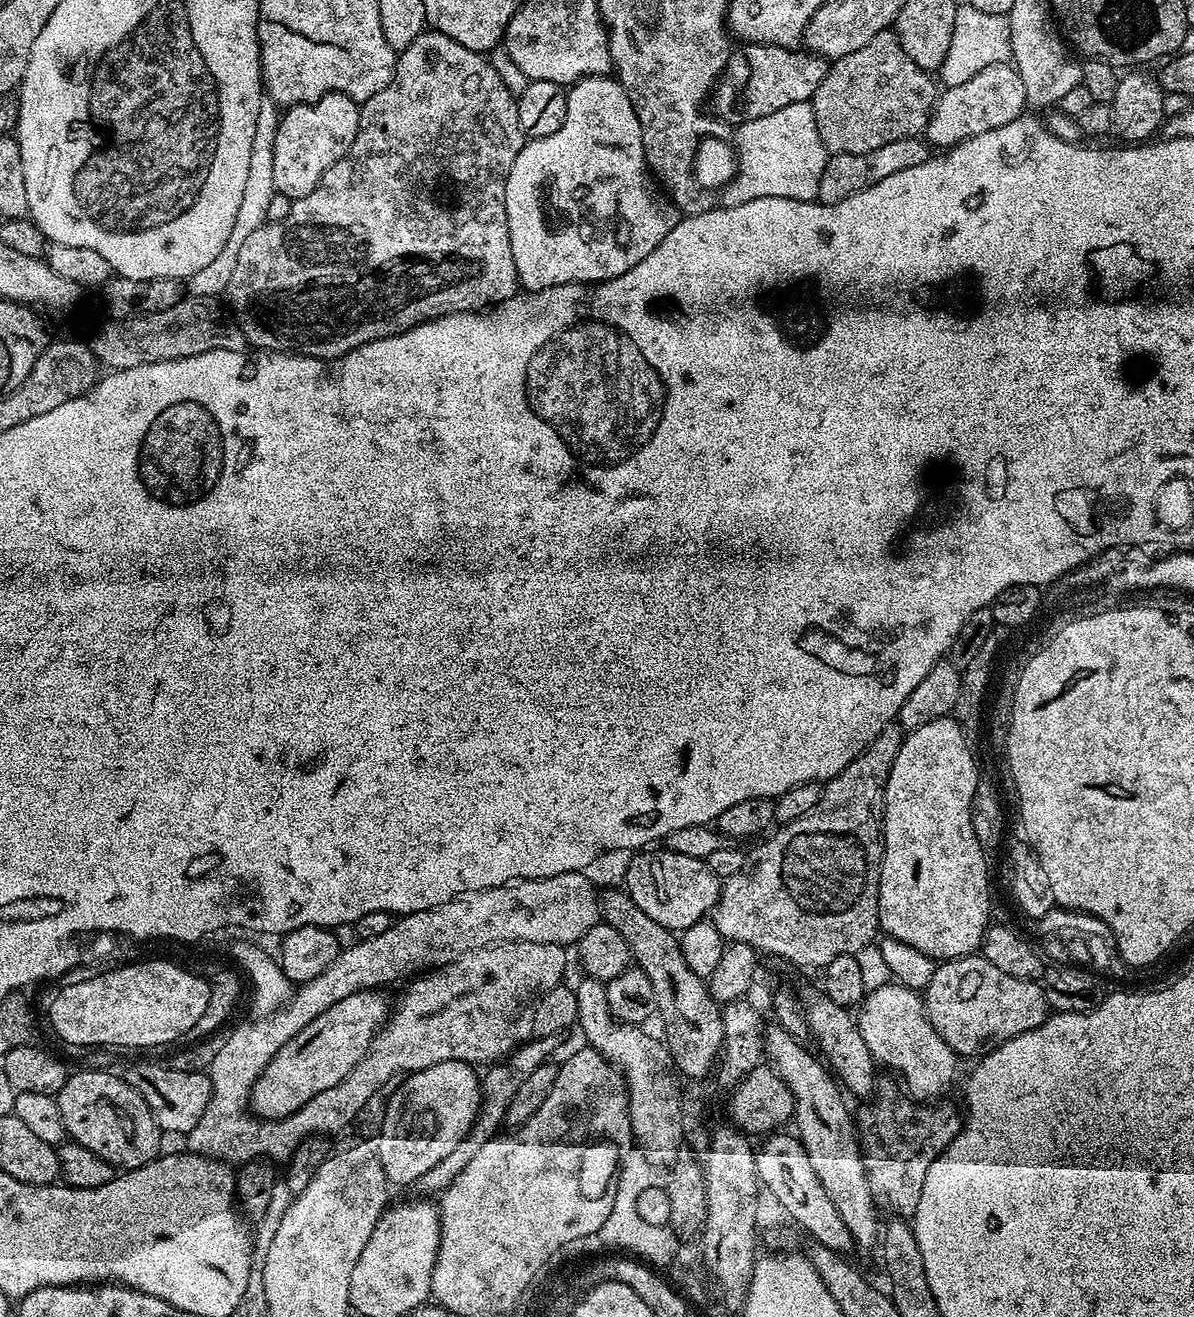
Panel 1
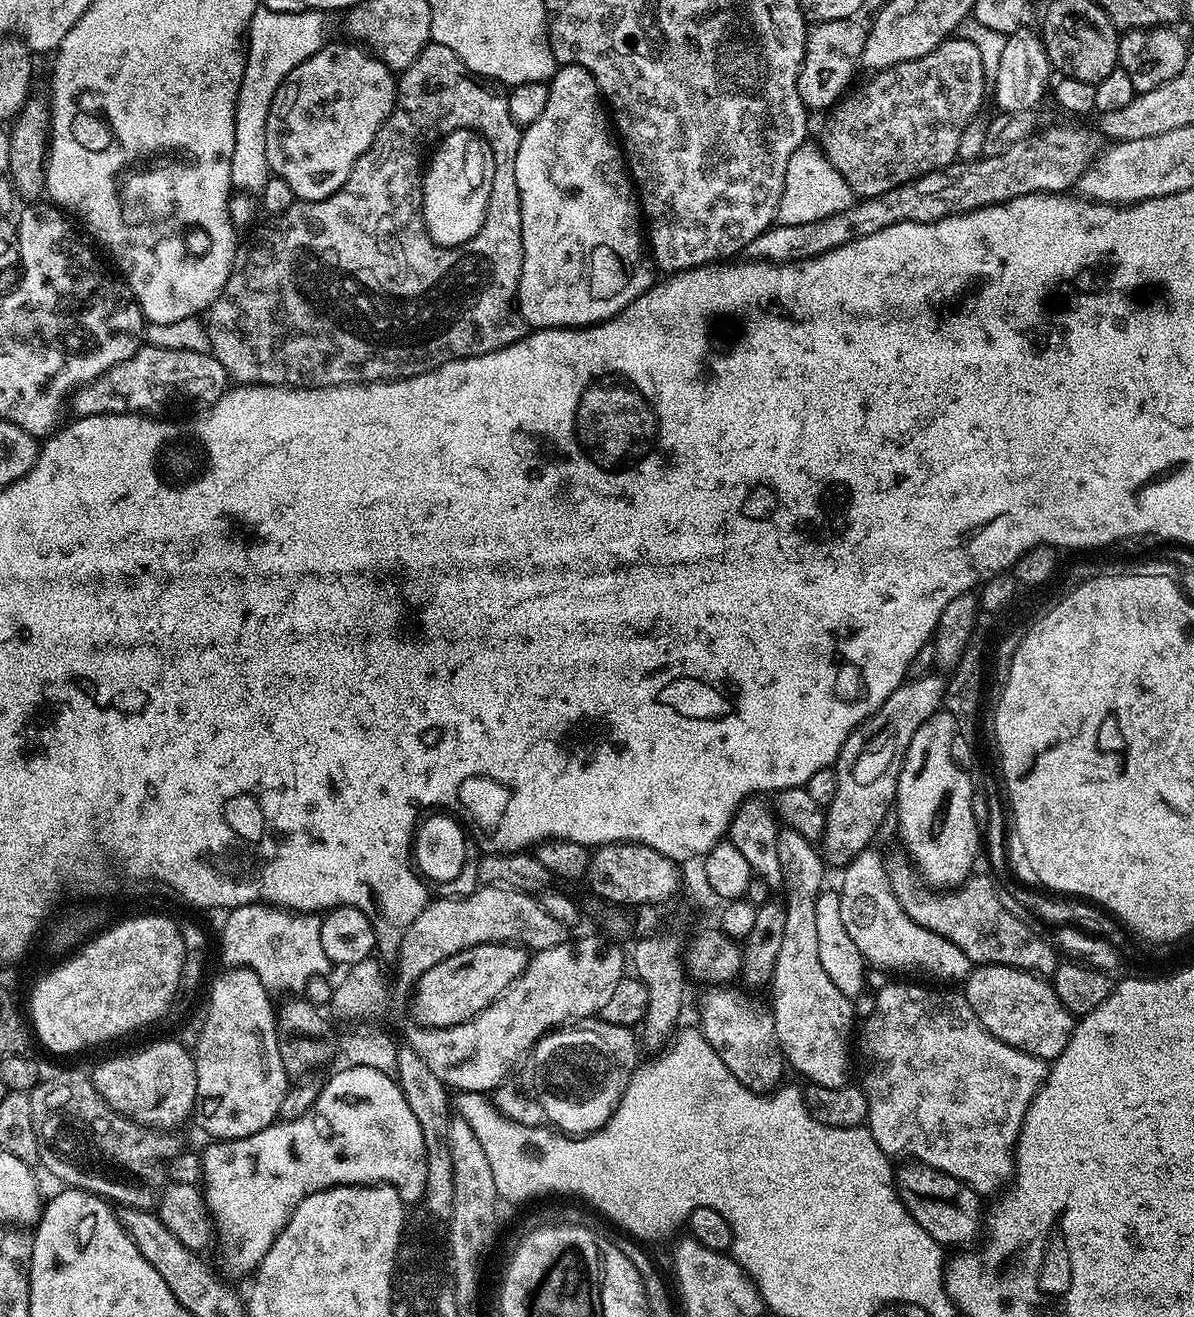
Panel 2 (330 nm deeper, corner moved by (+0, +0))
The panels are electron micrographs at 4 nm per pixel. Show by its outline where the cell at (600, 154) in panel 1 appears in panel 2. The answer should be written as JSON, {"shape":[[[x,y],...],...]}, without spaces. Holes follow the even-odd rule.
{"shape":[[[577,64],[559,65],[551,80],[547,81],[547,86],[546,110],[542,110],[542,118],[538,118],[538,122],[529,124],[523,129],[518,146],[518,158],[514,162],[514,174],[520,195],[522,250],[524,251],[516,302],[520,309],[520,316],[529,329],[587,328],[589,324],[601,324],[611,316],[617,316],[630,302],[637,300],[643,292],[647,292],[654,283],[654,277],[652,277],[654,268],[646,259],[646,240],[642,235],[642,209],[626,167],[626,157],[621,145],[614,139],[614,132],[610,127],[610,116],[602,103],[600,87],[596,85],[589,72]]]}

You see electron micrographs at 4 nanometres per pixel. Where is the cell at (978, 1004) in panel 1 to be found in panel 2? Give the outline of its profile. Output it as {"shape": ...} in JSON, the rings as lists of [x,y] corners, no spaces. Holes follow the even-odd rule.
{"shape":[[[1001,964],[973,967],[962,984],[962,994],[970,1002],[970,1010],[978,1014],[978,1022],[1002,1042],[1014,1046],[1045,1062],[1056,1060],[1072,1037],[1074,1017],[1062,1006],[1055,988],[1043,976]]]}

